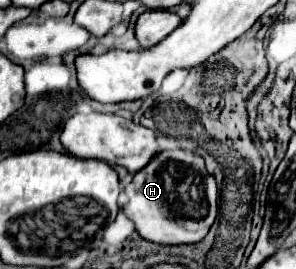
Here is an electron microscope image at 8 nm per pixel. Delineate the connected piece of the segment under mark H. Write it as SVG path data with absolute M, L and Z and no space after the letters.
M182 150L160 152L144 170L132 176L124 194L128 196L128 204L122 210L136 224L138 234L148 242L164 246L196 244L204 240L218 216L218 188L214 176L206 172L200 156Z

